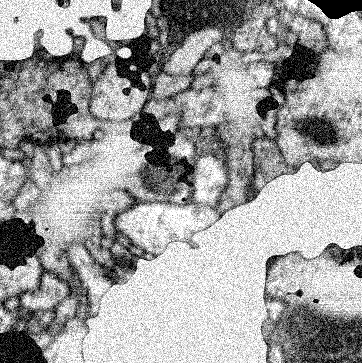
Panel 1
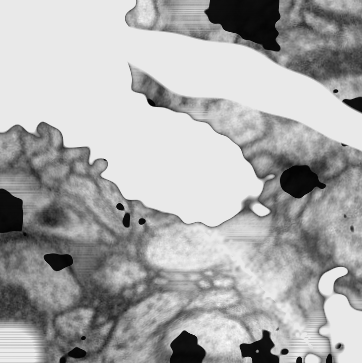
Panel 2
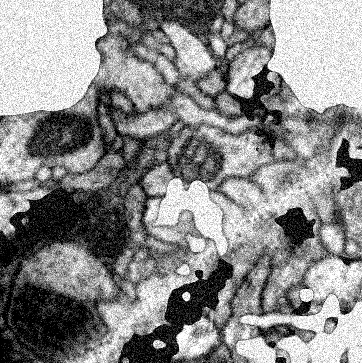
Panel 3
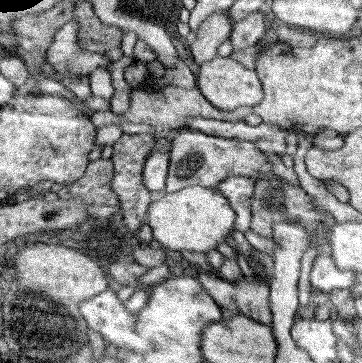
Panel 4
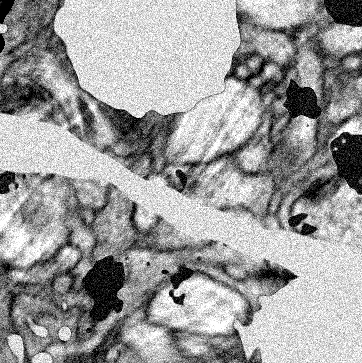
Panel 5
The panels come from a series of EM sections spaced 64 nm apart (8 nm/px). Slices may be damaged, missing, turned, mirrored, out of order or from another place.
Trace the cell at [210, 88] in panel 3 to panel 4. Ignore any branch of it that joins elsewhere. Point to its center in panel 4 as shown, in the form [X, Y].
[180, 75]

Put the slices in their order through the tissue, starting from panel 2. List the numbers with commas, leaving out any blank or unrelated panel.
2, 5, 4, 1, 3

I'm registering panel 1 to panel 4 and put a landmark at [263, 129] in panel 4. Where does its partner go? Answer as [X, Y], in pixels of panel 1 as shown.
[88, 143]

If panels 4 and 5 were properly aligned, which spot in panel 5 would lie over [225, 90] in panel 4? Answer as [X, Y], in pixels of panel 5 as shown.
[200, 300]

